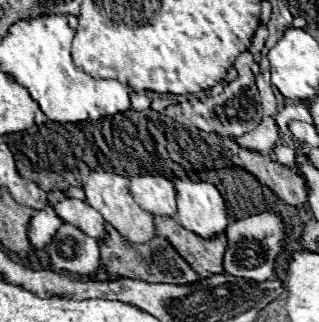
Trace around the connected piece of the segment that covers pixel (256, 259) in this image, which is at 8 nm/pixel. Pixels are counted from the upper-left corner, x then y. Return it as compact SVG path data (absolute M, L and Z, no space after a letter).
M265 211L259 215L251 215L247 219L239 219L231 223L225 233L229 237L229 245L227 245L223 267L229 275L245 277L253 281L265 281L273 275L275 259L281 253L285 241L285 223L275 211Z

